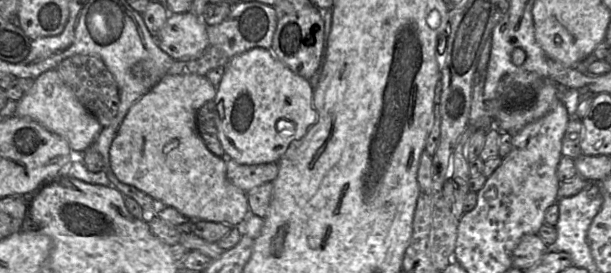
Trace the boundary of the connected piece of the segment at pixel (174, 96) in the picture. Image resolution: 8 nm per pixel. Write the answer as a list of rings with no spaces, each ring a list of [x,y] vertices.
[[[166,74],[129,109],[110,147],[110,166],[119,181],[136,187],[191,220],[240,227],[249,215],[247,193],[228,180],[225,160],[215,156],[206,147],[197,129],[198,110],[205,103],[214,100],[216,92],[217,88],[206,75]]]

